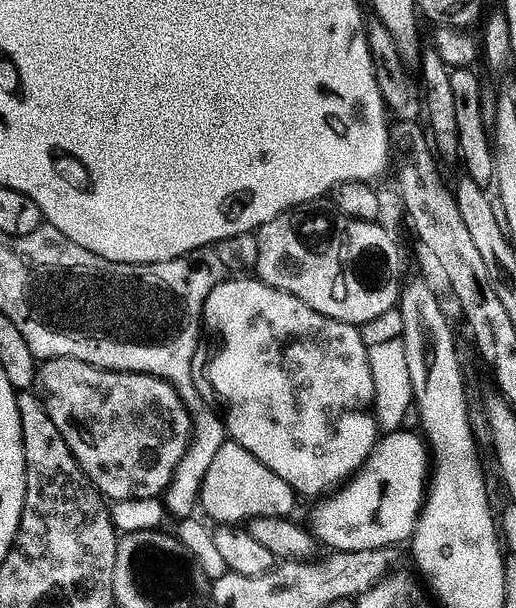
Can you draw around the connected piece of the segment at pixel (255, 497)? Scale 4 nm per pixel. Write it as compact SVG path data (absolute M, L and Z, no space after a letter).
M227 440L220 447L216 459L212 459L212 467L208 467L208 475L204 479L201 512L206 512L212 520L218 521L222 527L242 527L258 517L289 518L290 504L296 501L296 494L276 471L268 471L252 451L240 447L235 441Z

